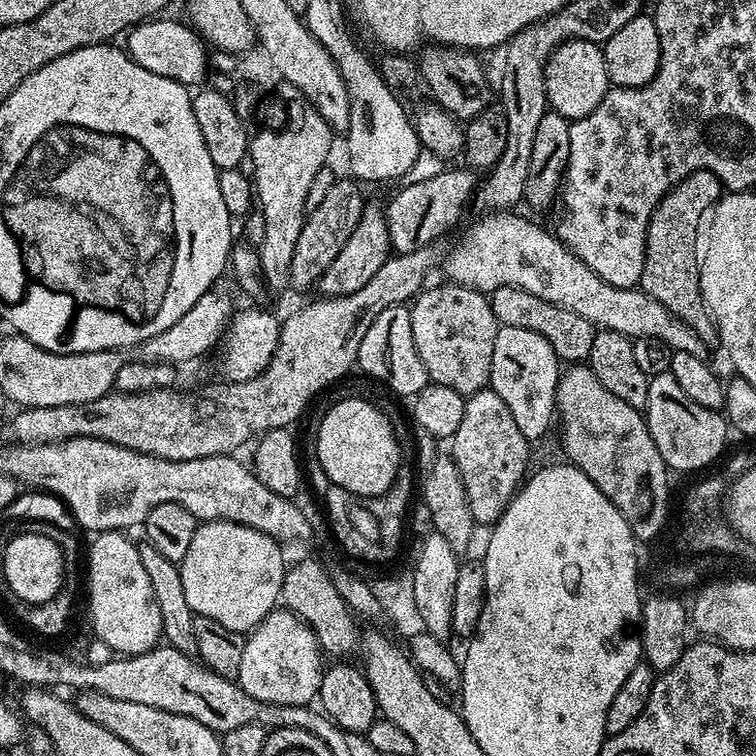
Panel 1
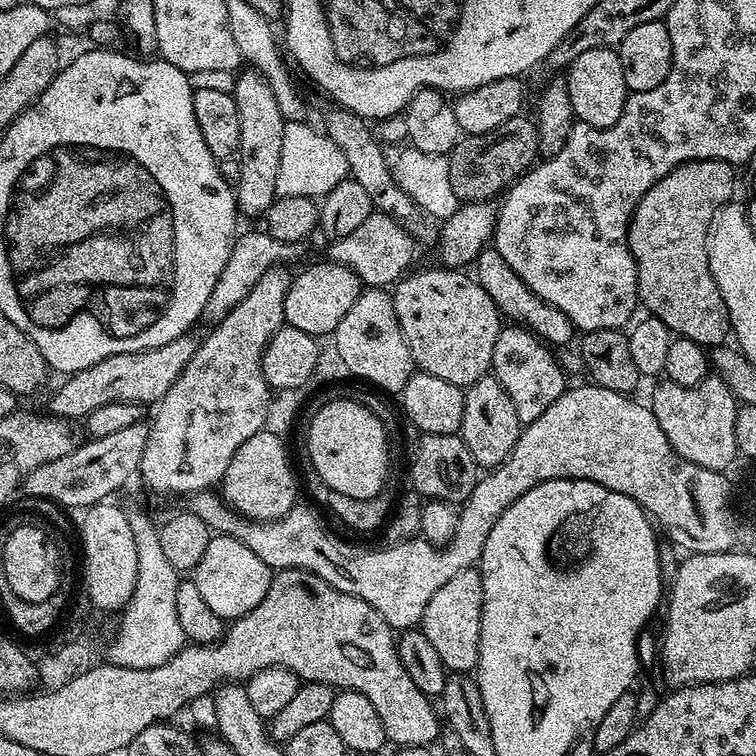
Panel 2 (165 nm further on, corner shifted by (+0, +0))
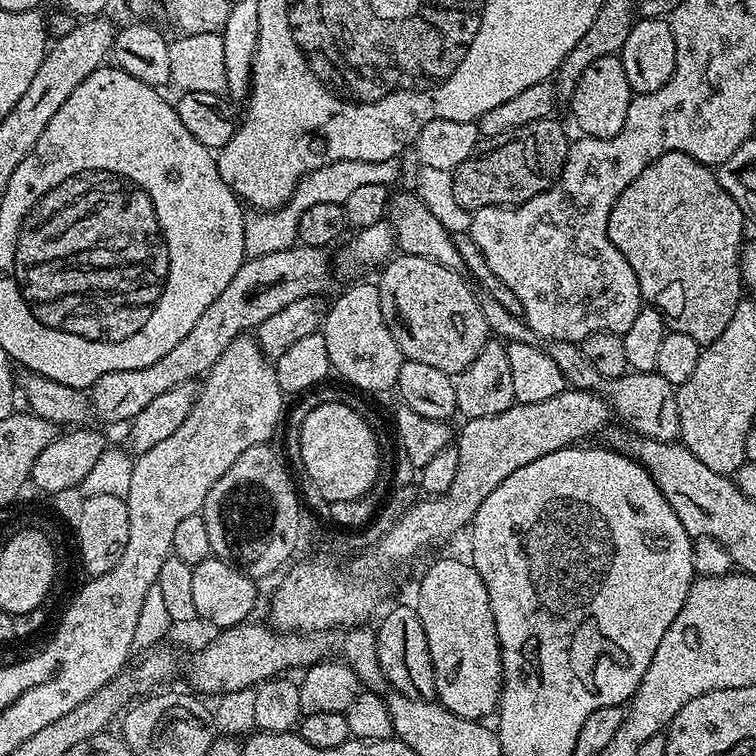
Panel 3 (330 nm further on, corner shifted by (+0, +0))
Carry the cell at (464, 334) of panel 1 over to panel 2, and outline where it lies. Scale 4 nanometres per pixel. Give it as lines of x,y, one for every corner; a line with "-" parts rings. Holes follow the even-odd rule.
435,266
429,272
412,270
396,281
391,289
394,302
394,314
398,318
398,326
410,346
413,365
421,372
434,374
434,378
442,378
454,386
465,389
478,378
489,375
494,358
494,342
498,342
498,334
502,327
502,317
494,306
494,298
482,290
475,275
454,268

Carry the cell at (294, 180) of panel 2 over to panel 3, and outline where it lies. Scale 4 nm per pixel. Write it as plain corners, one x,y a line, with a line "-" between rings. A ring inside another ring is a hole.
399,159
382,162
362,162
361,160
343,160
330,166
322,166
310,174
301,176
292,197
281,208
271,210
252,210
244,218
244,255
251,258
264,254
274,254
280,250
293,247
298,240
298,222
302,222
302,214
310,210
310,206
318,206
321,202
343,204
346,198
358,186
374,186
375,184
395,185
400,176

